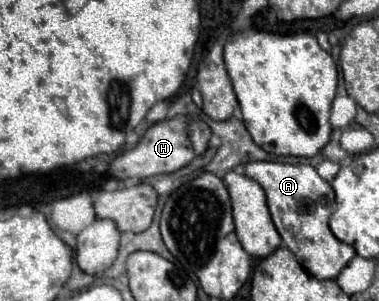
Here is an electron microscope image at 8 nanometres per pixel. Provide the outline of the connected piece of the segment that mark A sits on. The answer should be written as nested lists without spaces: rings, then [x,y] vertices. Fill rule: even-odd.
[[[250,161],[244,165],[244,175],[264,187],[272,221],[274,221],[284,245],[296,255],[296,259],[302,263],[302,267],[320,281],[336,279],[338,273],[356,255],[356,251],[350,245],[338,241],[328,227],[328,217],[336,209],[332,185],[328,181],[324,181],[312,165],[288,165],[288,163],[278,163],[278,161]],[[290,209],[292,209],[292,213],[298,215],[300,229],[288,229],[284,225],[282,217]]]

